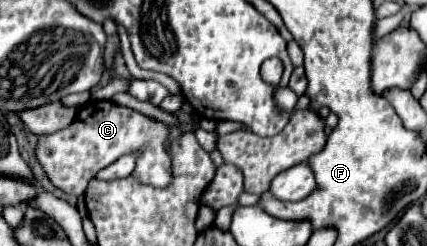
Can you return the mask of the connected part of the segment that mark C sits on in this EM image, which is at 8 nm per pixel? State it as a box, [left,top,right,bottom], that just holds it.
[36,100,172,196]

